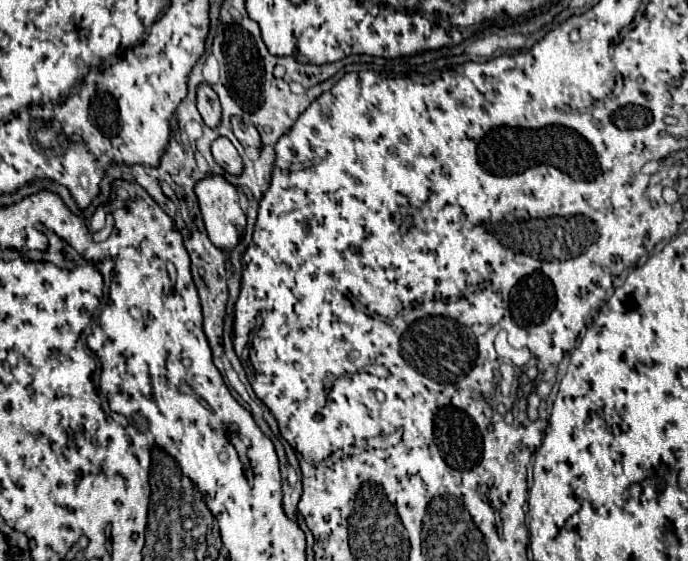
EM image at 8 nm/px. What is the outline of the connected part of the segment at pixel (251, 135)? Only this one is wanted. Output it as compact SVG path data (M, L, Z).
M233 116L231 118L231 130L237 136L237 140L247 148L247 146L255 146L261 148L261 140L259 140L259 132L255 130L253 124L245 124L241 116Z

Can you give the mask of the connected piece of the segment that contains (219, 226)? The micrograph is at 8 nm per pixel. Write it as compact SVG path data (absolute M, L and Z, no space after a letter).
M211 174L211 176L201 178L195 184L195 196L199 202L199 210L201 210L209 240L213 244L217 244L217 248L221 248L221 250L231 250L245 232L245 212L239 206L237 188L233 184L229 184L223 176Z

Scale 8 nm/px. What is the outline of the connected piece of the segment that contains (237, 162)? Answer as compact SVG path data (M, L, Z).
M219 136L217 140L213 140L211 152L213 152L215 162L217 162L221 168L225 168L227 172L231 172L231 174L239 174L239 172L241 172L241 168L243 168L241 158L239 158L239 154L237 154L237 150L235 150L235 146L231 144L229 138Z

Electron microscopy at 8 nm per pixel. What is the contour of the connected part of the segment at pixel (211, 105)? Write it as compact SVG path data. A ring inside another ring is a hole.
M205 82L197 86L197 110L209 128L215 128L221 118L221 106L213 88Z

